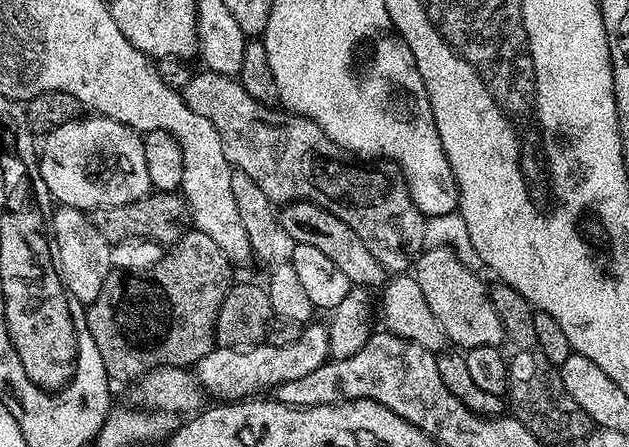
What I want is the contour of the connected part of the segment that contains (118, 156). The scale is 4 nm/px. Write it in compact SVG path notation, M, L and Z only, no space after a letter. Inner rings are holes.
M84 114L79 120L71 120L55 128L43 137L44 145L38 148L42 182L46 182L48 193L57 205L65 208L105 208L122 206L147 196L152 183L150 174L146 174L146 154L144 153L144 136L135 132L122 122L114 122L99 114Z

